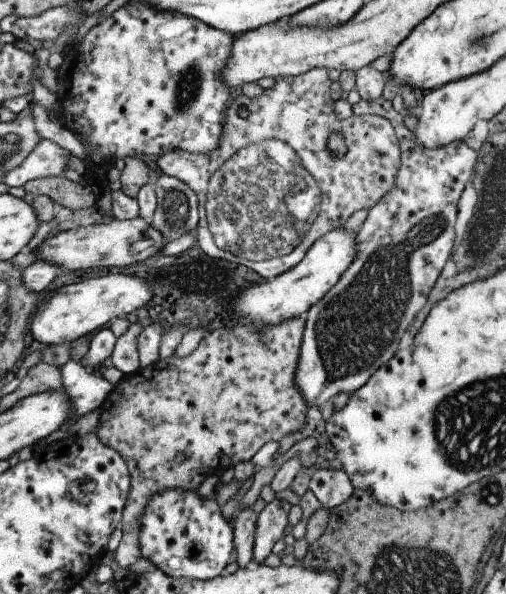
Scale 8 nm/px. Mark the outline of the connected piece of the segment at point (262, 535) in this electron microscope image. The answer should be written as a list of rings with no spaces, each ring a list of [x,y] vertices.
[[[275,498],[258,515],[252,566],[263,564],[264,559],[271,553],[273,545],[284,537],[291,506],[290,501]]]

